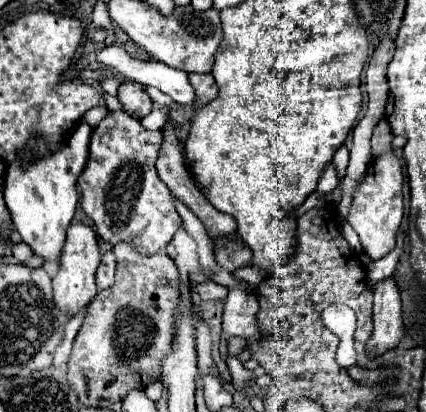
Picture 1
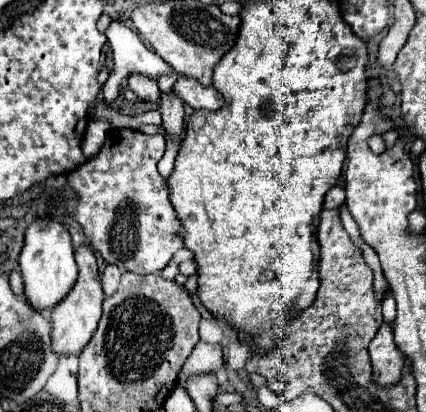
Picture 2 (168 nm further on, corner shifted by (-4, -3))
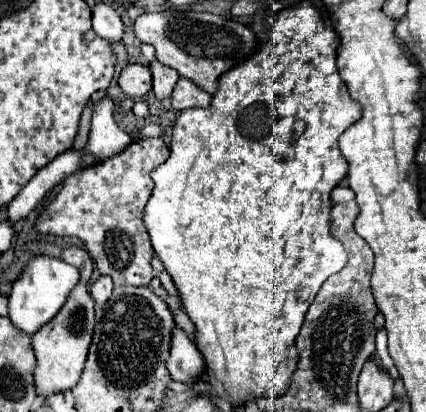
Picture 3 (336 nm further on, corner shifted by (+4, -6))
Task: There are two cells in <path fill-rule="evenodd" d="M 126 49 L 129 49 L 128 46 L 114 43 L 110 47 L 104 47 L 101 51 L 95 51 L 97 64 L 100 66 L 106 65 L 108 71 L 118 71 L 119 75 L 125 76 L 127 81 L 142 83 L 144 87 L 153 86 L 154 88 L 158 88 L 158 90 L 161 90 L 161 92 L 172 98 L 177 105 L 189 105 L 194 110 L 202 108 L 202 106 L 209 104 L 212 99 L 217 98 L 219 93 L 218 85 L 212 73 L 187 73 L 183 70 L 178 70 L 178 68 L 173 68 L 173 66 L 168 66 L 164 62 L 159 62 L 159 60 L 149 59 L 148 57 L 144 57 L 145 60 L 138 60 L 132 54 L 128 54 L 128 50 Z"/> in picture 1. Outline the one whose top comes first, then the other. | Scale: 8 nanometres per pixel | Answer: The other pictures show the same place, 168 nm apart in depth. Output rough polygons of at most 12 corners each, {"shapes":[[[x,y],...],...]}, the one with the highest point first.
{"shapes":[[[114,43],[95,51],[97,64],[127,81],[153,86],[177,105],[193,107],[187,72],[138,60]],[[187,73],[196,93],[193,109],[209,104],[218,96],[212,73]]]}

